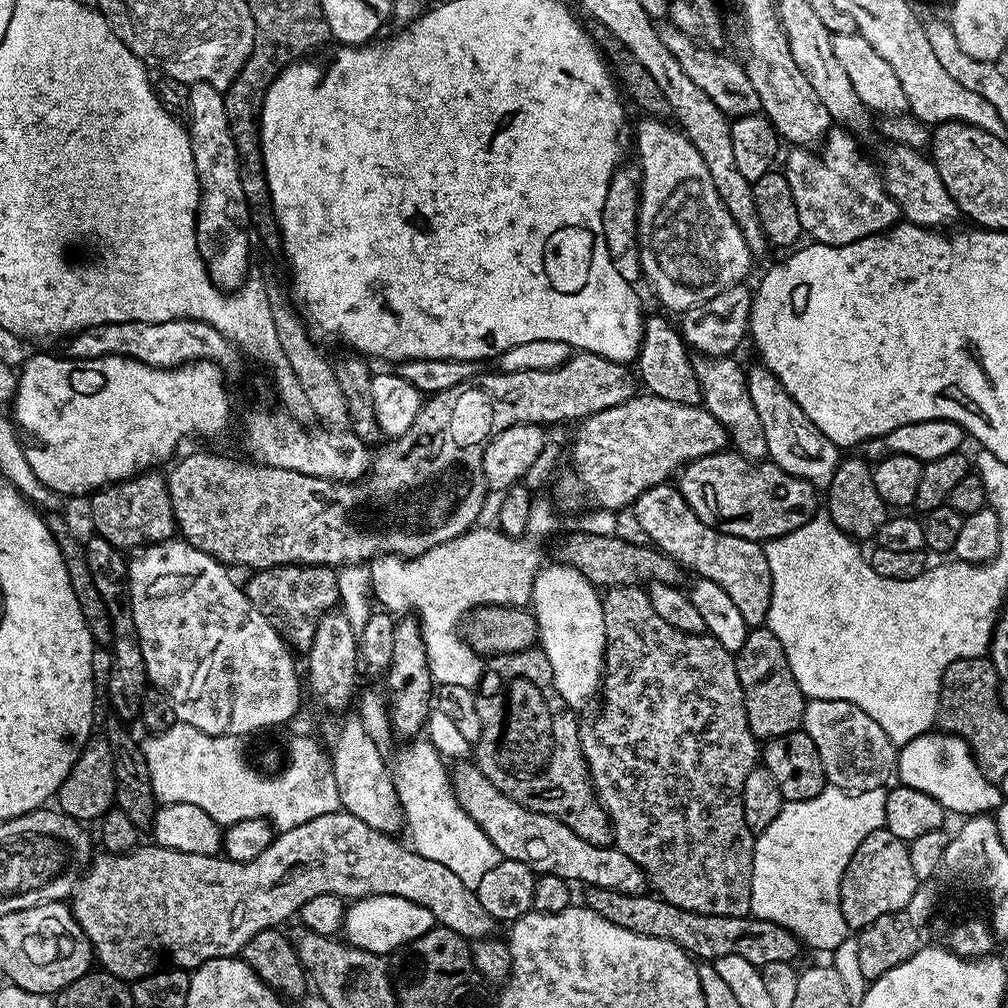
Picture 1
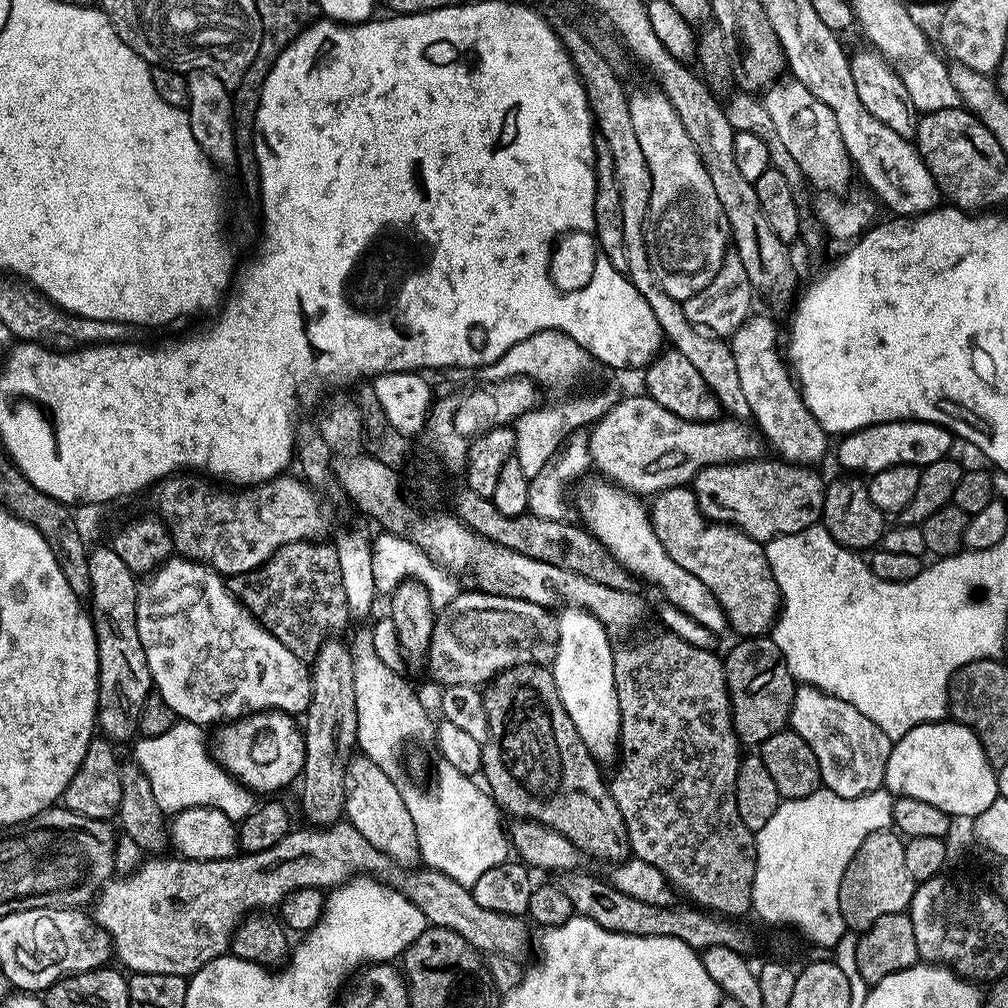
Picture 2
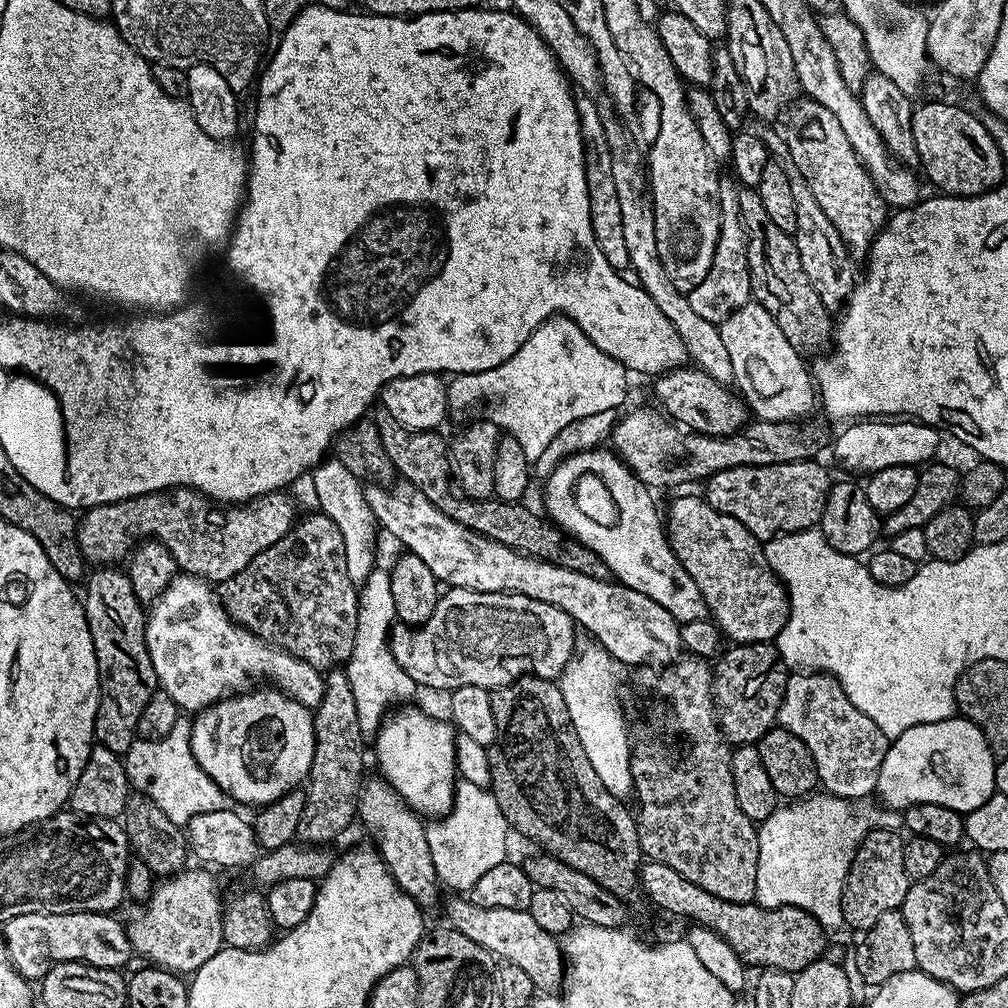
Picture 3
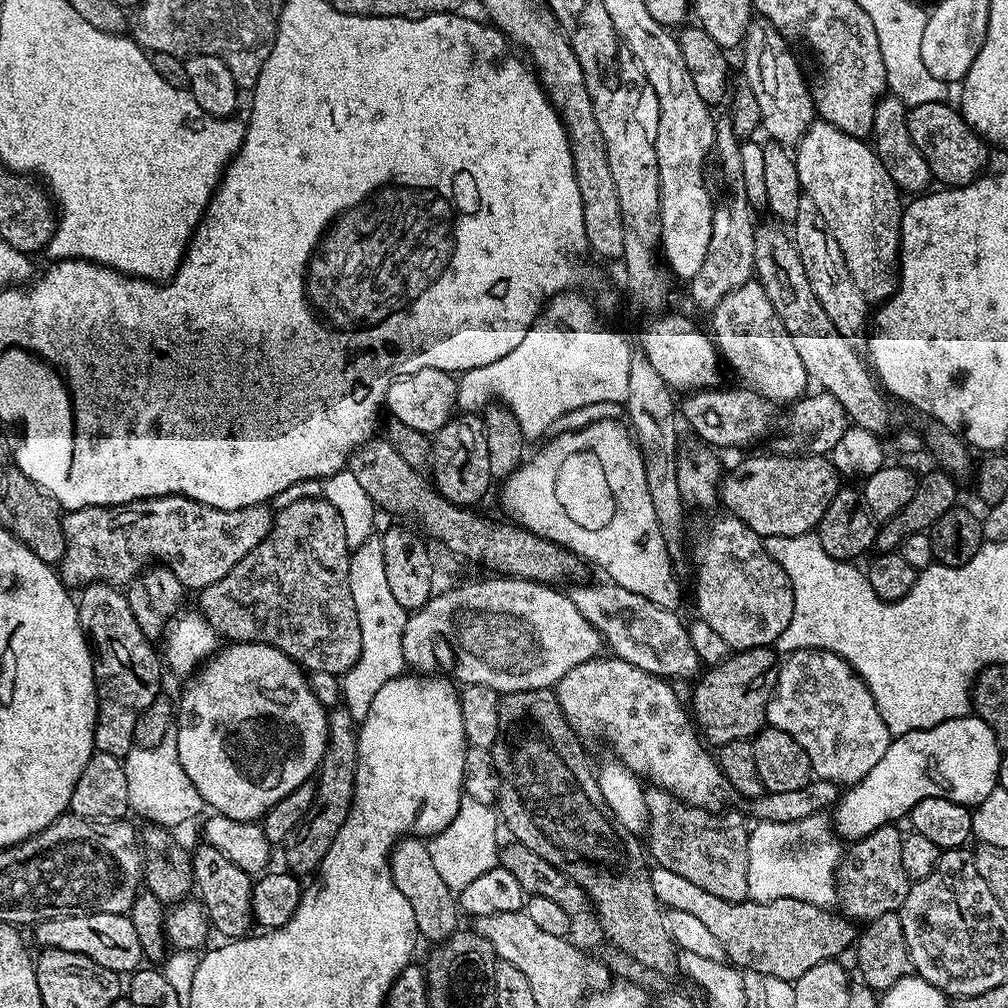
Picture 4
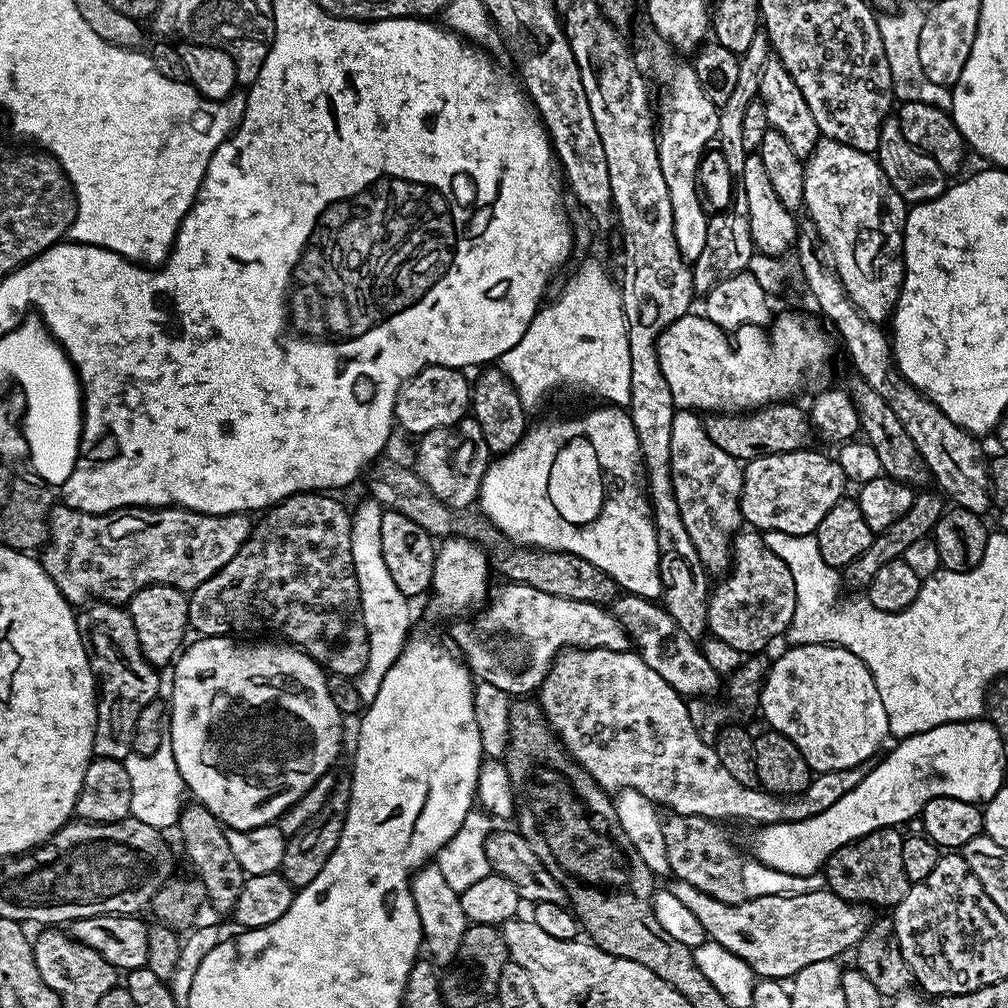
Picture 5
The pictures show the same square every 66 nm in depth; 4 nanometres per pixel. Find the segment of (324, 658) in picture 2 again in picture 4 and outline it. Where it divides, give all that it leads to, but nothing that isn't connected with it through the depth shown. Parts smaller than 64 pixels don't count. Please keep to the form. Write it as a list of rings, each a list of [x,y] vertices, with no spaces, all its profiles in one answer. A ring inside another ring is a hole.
[[[337,706],[328,712],[328,745],[324,760],[320,763],[316,797],[303,824],[282,845],[284,860],[288,863],[285,864],[287,871],[301,878],[307,877],[307,872],[315,873],[319,869],[320,863],[326,858],[326,850],[330,850],[338,830],[342,830],[352,812],[358,766],[357,732],[357,721],[352,720],[344,706]]]

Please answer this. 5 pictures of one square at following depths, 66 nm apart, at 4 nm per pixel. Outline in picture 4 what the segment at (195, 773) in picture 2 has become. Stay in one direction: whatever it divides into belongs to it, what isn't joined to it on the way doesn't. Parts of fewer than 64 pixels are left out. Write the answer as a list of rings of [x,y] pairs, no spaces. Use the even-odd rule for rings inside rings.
[[[175,735],[162,738],[159,746],[153,748],[133,747],[122,763],[126,770],[126,786],[130,790],[130,809],[149,824],[160,824],[162,827],[176,830],[179,824],[192,820],[200,811],[205,811],[204,799],[198,794],[194,782],[182,770],[178,758],[178,746]]]

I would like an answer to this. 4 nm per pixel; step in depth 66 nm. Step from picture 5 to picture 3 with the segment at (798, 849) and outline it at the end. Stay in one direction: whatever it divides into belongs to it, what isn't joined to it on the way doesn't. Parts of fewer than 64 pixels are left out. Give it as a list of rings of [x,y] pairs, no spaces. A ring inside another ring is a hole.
[[[959,714],[942,722],[910,726],[906,734],[898,734],[898,738],[889,743],[886,758],[882,758],[882,766],[878,770],[875,795],[879,803],[893,810],[903,810],[915,804],[937,804],[967,814],[977,810],[996,792],[997,763],[997,757],[982,730]]]

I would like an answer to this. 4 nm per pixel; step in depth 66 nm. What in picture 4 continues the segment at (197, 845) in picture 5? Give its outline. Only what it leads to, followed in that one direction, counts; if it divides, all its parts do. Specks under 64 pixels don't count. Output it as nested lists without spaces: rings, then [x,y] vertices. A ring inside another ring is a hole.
[[[201,843],[201,848],[191,853],[195,891],[204,906],[208,923],[224,935],[224,938],[243,938],[249,935],[253,927],[252,919],[252,885],[253,877],[243,872],[222,850],[214,850],[208,843]]]

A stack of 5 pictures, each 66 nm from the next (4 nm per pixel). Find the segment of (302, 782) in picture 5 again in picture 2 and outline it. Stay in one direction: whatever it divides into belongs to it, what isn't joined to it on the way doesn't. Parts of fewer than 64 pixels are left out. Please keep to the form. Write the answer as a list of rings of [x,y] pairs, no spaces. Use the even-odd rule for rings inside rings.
[[[253,712],[251,716],[247,718],[241,718],[238,720],[234,720],[231,722],[224,722],[219,725],[215,729],[216,732],[216,744],[214,740],[214,755],[216,757],[216,761],[220,763],[220,765],[225,768],[227,772],[231,774],[232,777],[235,778],[236,781],[243,784],[245,788],[251,790],[253,793],[261,794],[260,792],[272,792],[268,794],[276,794],[274,792],[278,791],[279,788],[284,788],[288,783],[291,782],[292,779],[299,777],[301,773],[304,771],[304,734],[299,723],[296,724],[291,715],[287,712]]]

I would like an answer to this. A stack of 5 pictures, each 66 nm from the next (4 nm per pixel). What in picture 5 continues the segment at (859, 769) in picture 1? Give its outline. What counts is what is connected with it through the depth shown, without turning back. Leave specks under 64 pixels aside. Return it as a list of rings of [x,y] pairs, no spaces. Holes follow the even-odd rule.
[[[797,644],[785,649],[776,661],[773,659],[769,663],[768,674],[760,686],[758,703],[768,723],[765,725],[771,731],[781,732],[790,738],[790,742],[802,750],[802,758],[806,758],[813,773],[867,765],[881,751],[879,748],[883,746],[884,739],[889,739],[890,733],[886,706],[882,706],[878,686],[866,662],[862,662],[858,654],[850,654],[850,650],[837,648],[835,644]]]

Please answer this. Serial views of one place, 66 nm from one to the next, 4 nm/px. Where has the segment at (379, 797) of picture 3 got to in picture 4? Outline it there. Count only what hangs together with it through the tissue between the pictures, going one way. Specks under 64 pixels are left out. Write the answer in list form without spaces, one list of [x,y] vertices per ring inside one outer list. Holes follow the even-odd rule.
[[[405,838],[392,850],[392,877],[394,886],[406,894],[410,910],[414,910],[414,922],[417,933],[431,942],[443,942],[455,934],[461,927],[462,913],[457,893],[446,882],[442,882],[438,869],[434,867],[434,858],[430,858],[427,843],[420,838]]]

